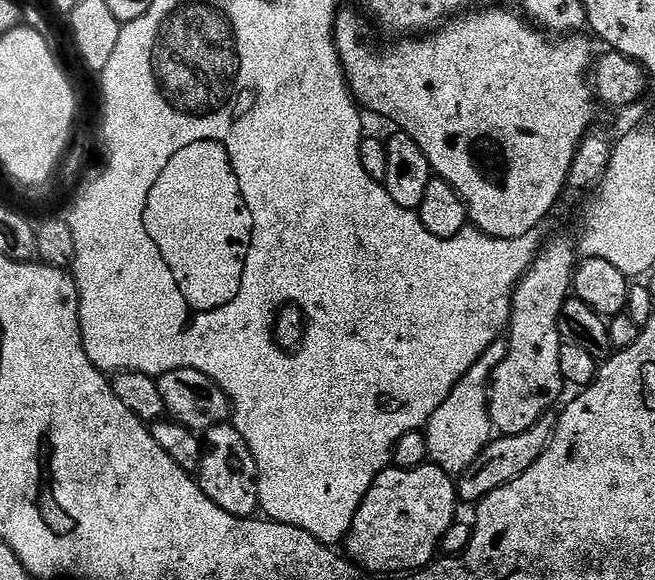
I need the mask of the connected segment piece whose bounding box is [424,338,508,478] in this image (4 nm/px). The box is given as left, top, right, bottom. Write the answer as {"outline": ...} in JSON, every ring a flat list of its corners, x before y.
{"outline":[[501,338,486,346,478,362,474,362,474,366,466,370,466,374,456,383,454,390,450,390,446,402,442,402,438,410,434,410,427,422,424,437,428,443,428,460,453,478,462,475,470,466,470,462,474,462,474,458,478,458,478,454,482,454,484,447,494,438,488,409,488,389,494,370,506,358,507,353,507,339]]}

